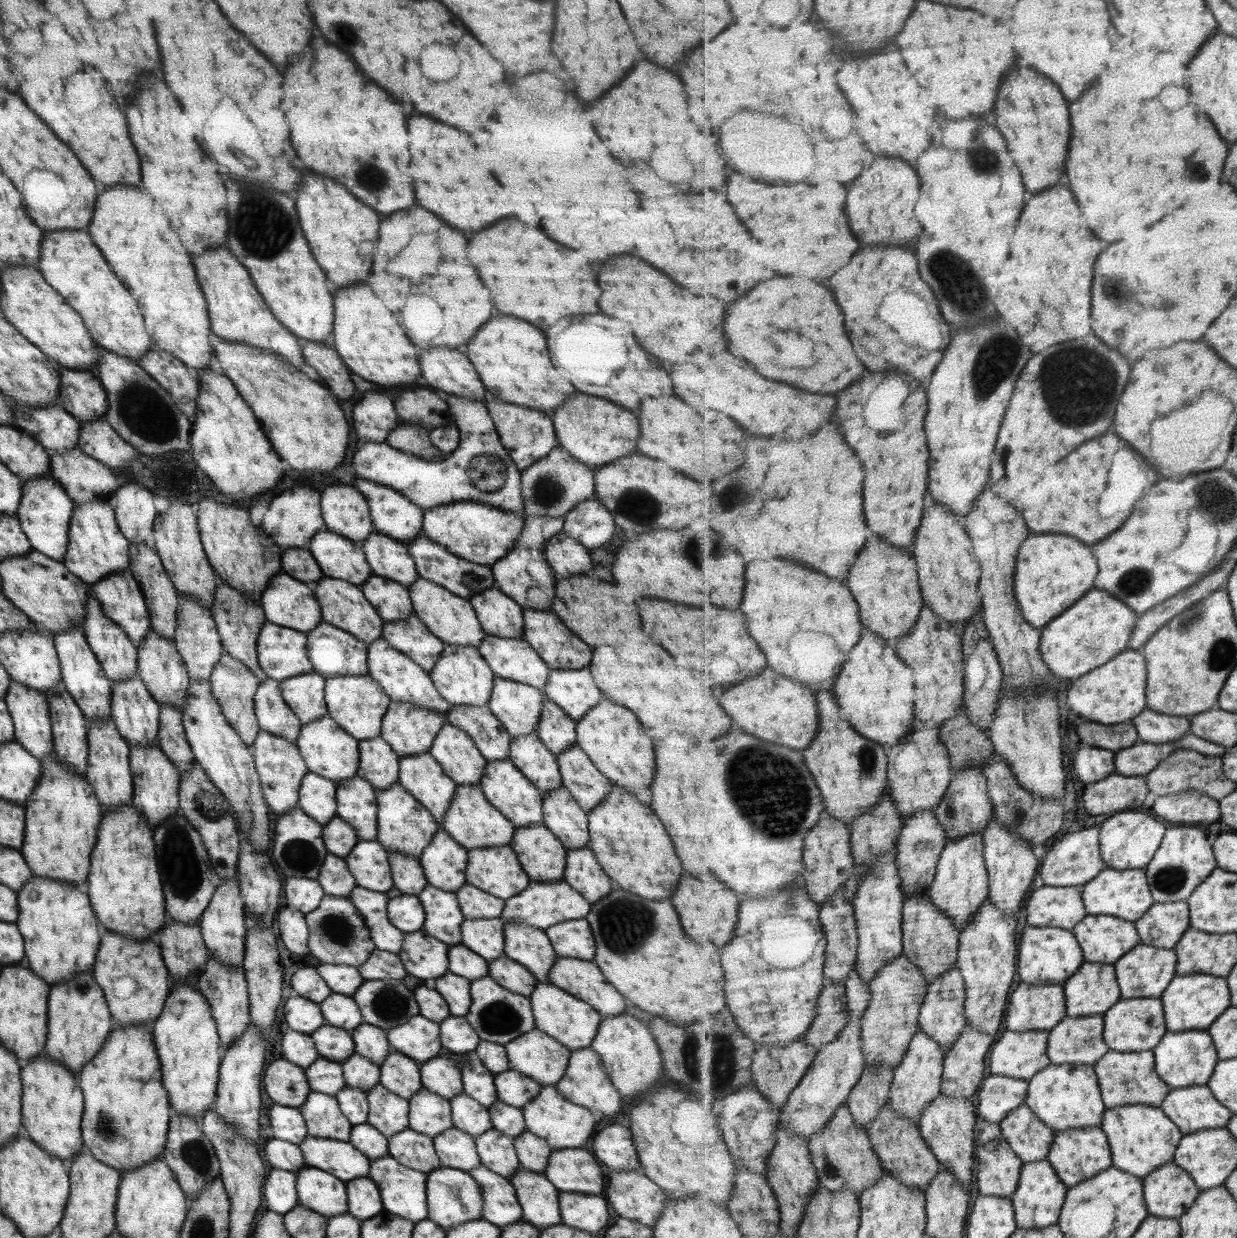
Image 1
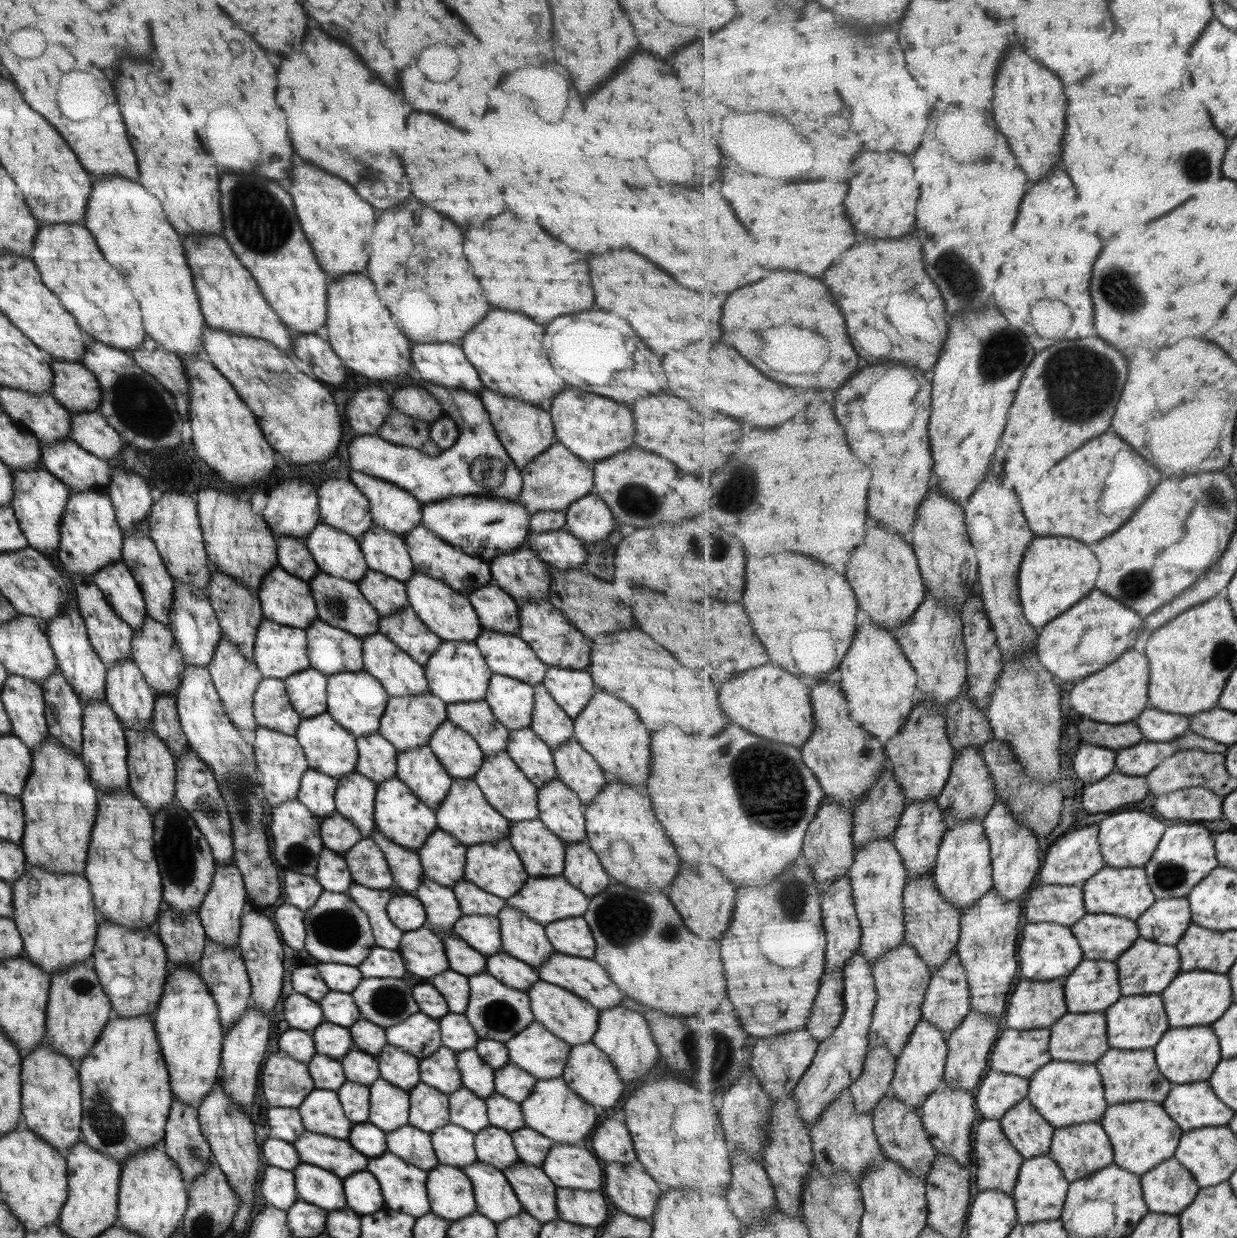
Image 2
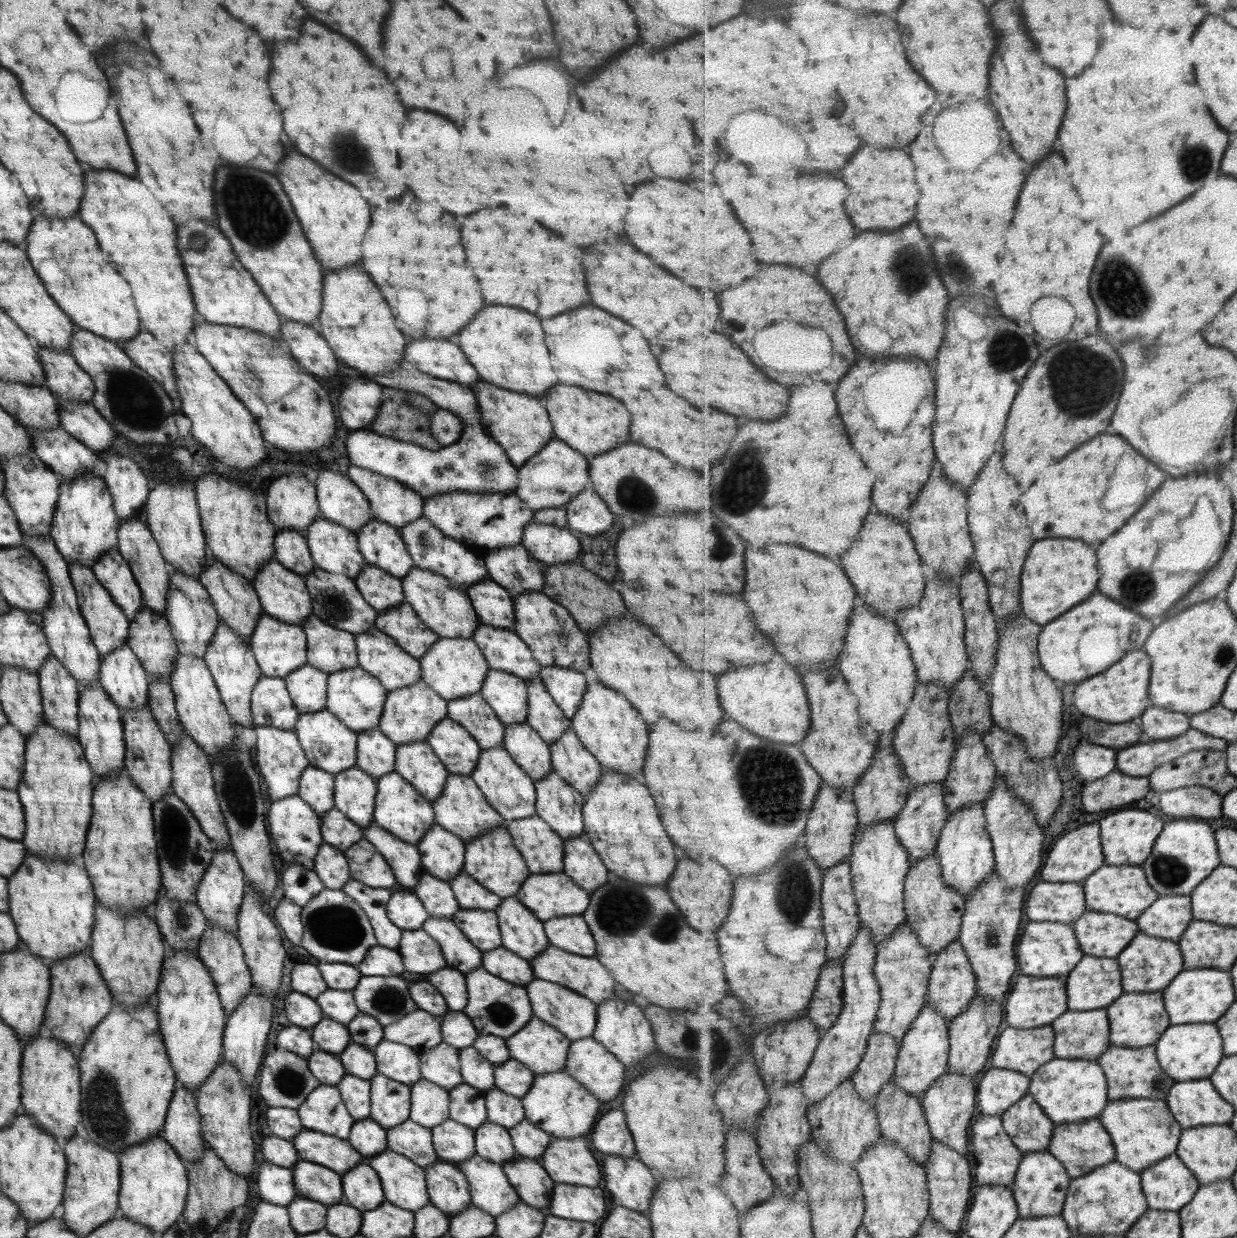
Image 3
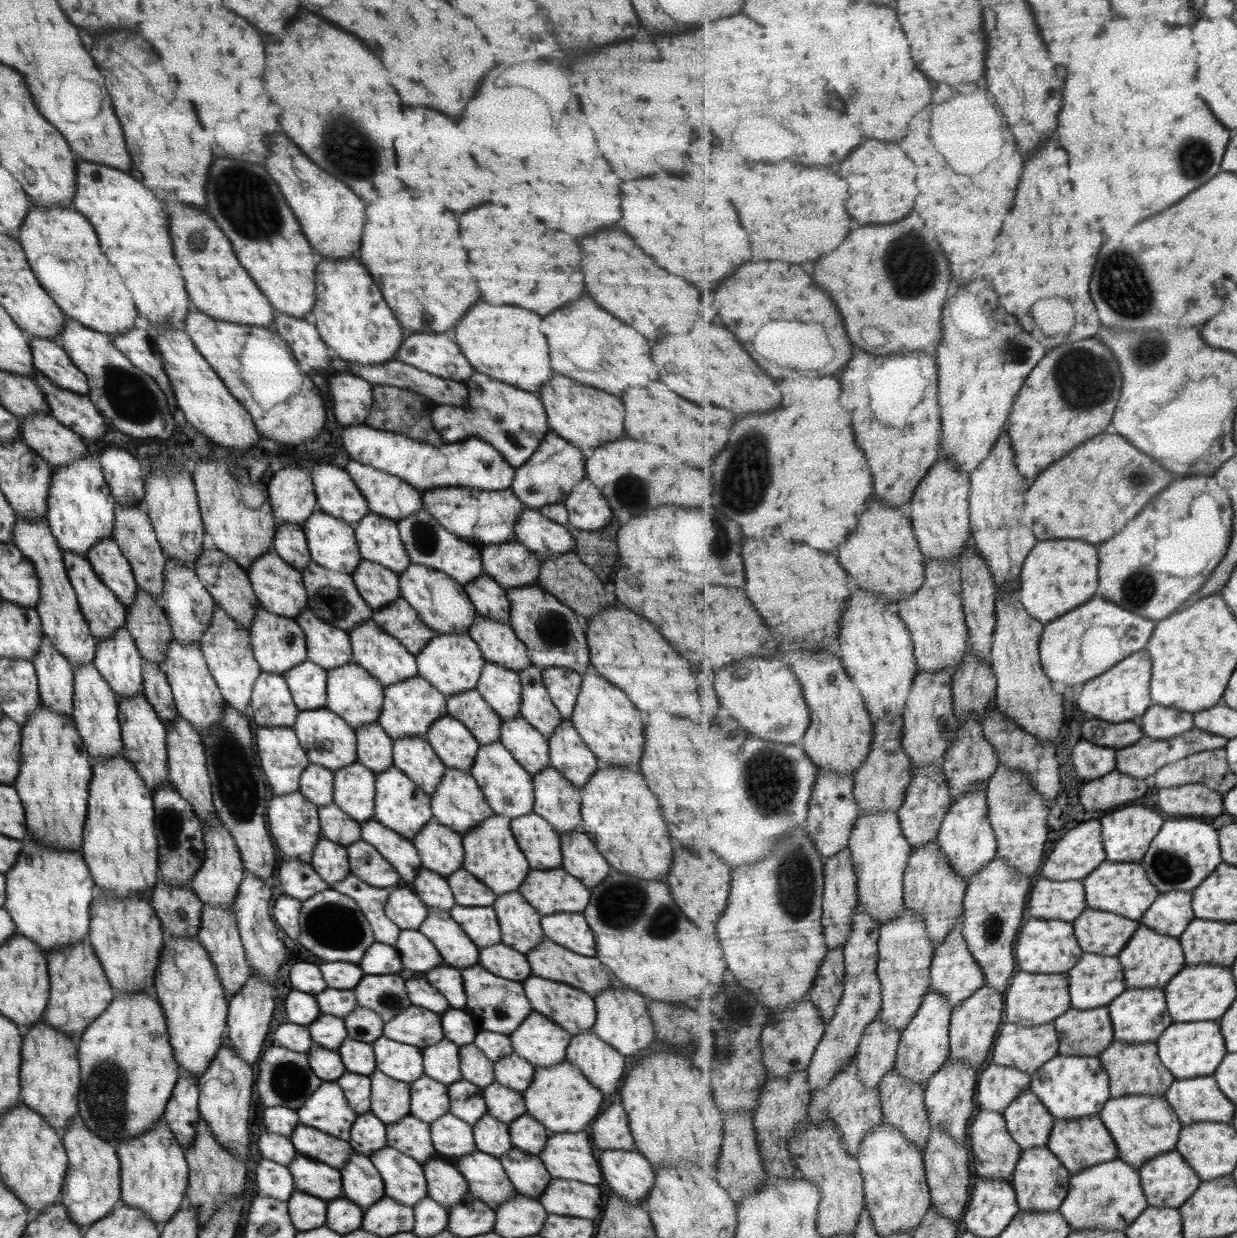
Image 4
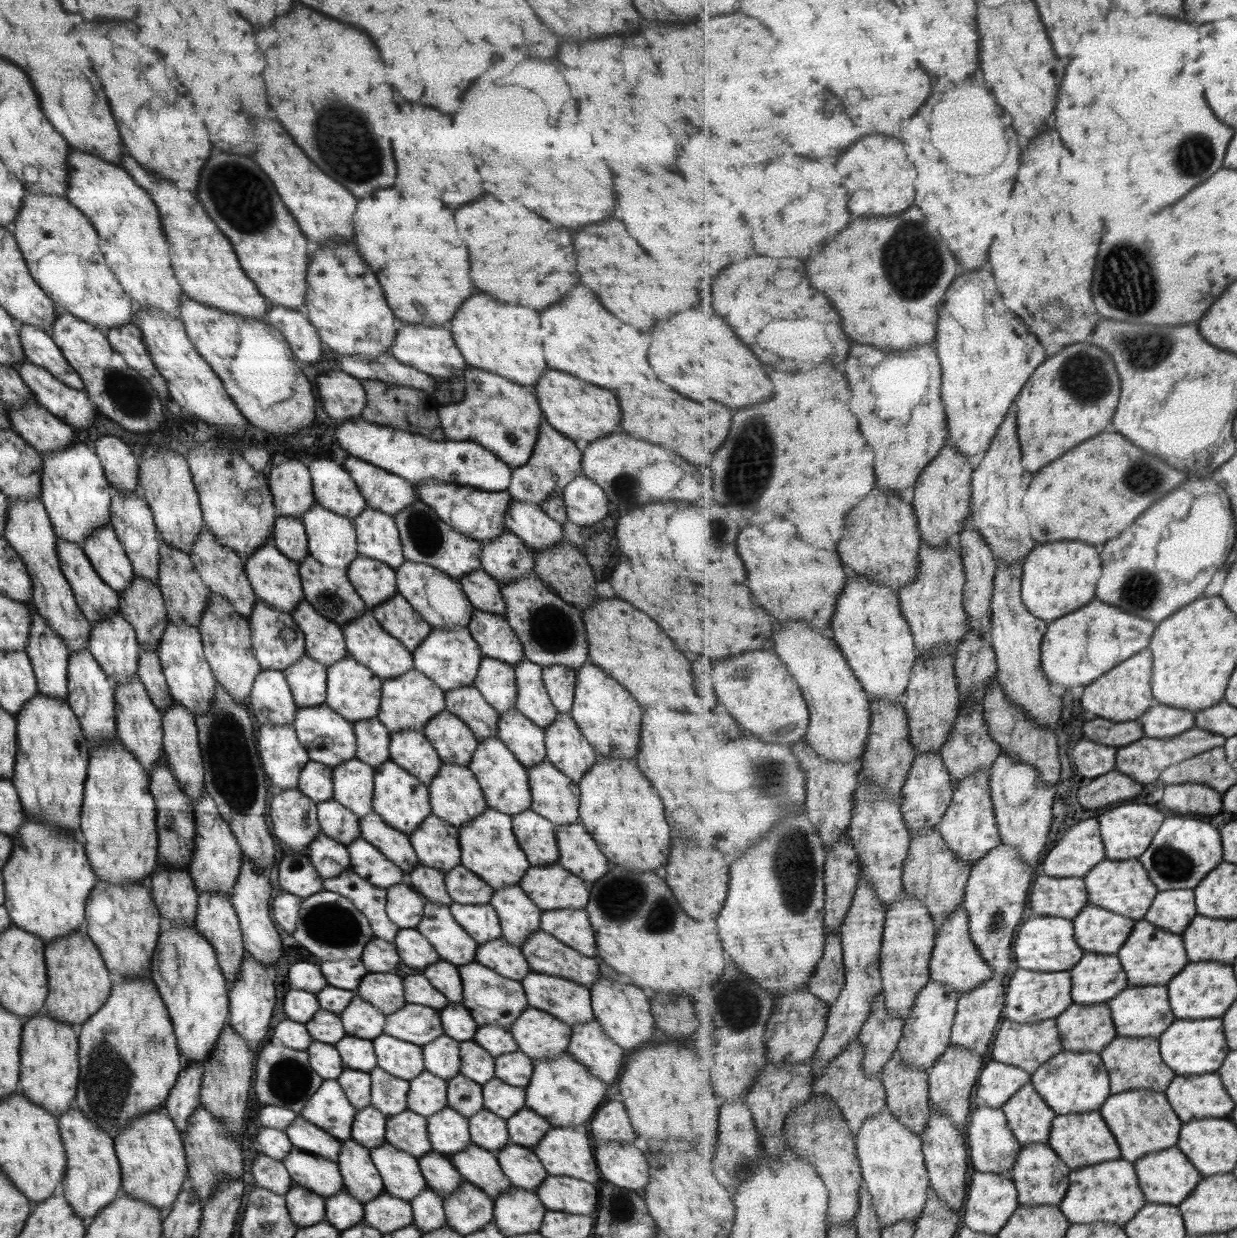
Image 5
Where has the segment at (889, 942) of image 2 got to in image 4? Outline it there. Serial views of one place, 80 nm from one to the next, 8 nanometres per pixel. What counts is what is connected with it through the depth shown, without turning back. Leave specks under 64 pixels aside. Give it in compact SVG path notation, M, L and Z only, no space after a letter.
M885 810L862 814L854 824L850 846L852 860L858 875L858 897L881 926L895 920L904 911L904 876L910 864L914 846L904 835L898 811Z

